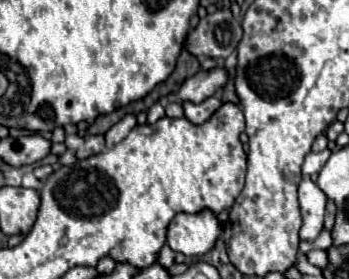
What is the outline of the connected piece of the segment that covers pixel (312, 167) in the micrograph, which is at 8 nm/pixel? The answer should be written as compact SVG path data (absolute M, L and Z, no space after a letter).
M324 149L320 153L314 153L310 151L304 159L304 165L302 165L302 175L312 175L312 173L318 173L322 169L322 165L328 161L330 157L330 149Z

